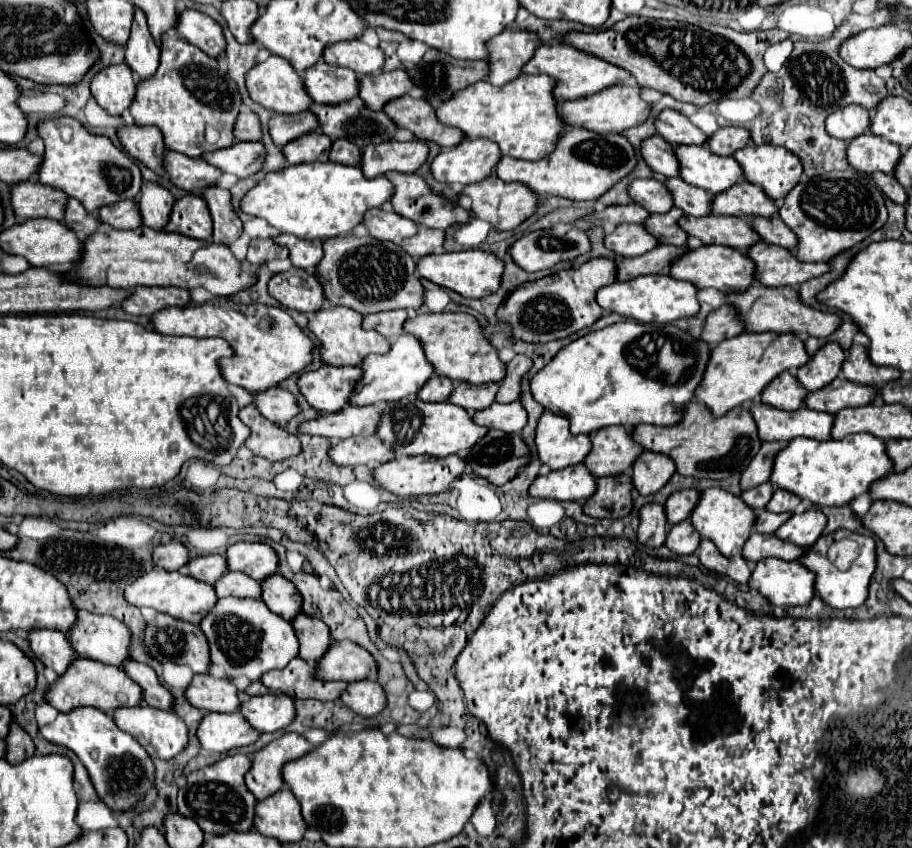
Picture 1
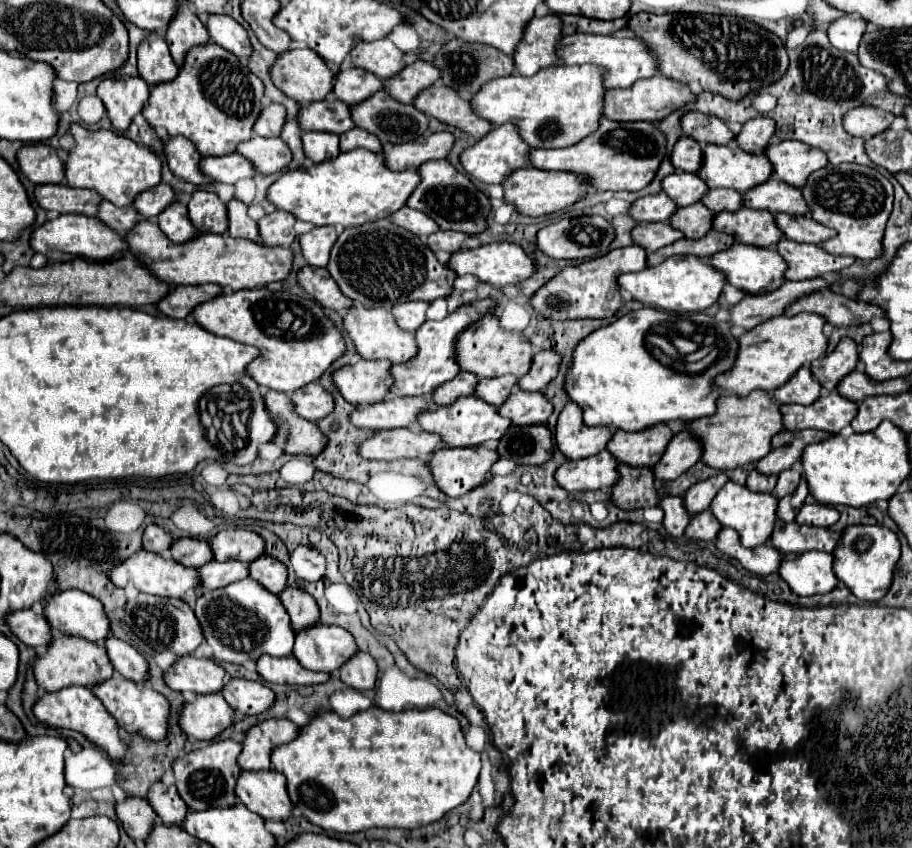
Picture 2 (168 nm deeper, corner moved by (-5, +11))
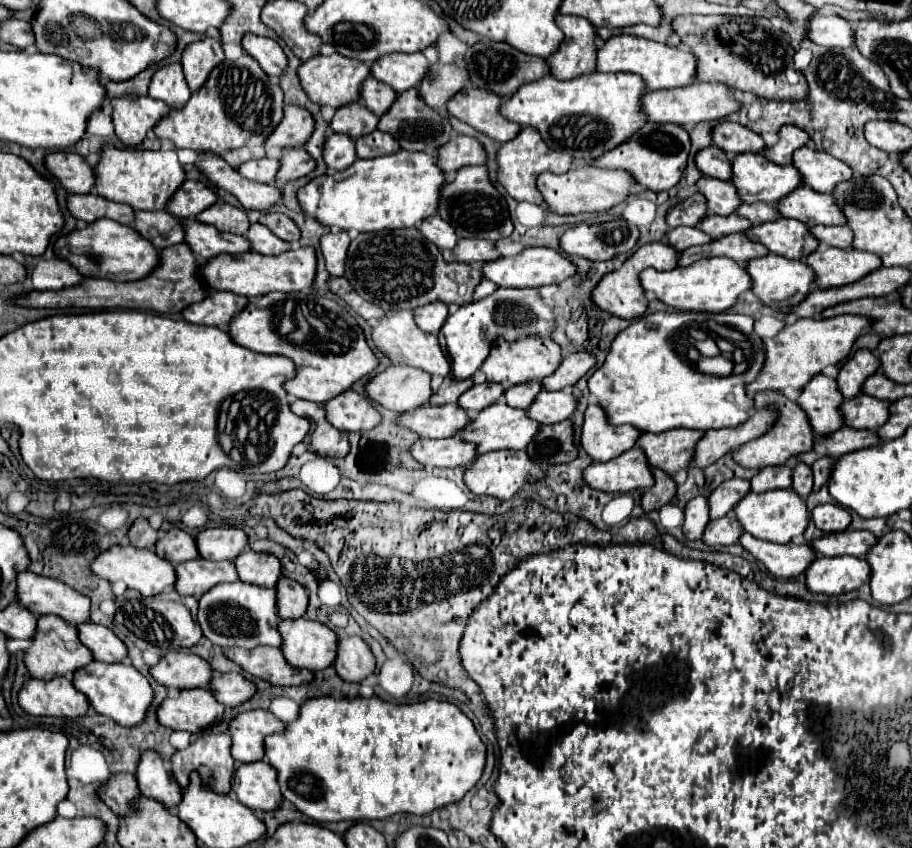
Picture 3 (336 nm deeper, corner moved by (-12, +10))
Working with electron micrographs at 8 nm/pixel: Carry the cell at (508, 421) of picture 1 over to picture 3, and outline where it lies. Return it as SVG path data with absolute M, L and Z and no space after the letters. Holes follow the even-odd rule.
M542 391L532 403L532 407L526 409L526 413L528 417L536 419L542 425L552 425L570 419L576 407L578 407L578 399L572 393Z

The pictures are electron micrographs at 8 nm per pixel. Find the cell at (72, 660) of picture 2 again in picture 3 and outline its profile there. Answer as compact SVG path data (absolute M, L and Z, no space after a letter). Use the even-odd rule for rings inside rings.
M40 615L36 633L30 641L32 645L24 651L24 665L30 671L30 675L36 679L54 679L54 677L72 675L76 669L92 661L92 653L80 643L76 627L70 623L64 623L56 615Z

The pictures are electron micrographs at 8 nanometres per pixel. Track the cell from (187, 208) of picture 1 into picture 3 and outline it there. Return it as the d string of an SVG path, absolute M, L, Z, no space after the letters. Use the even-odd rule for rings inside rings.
M216 203L208 209L204 209L198 217L196 217L200 223L206 223L206 225L214 225L216 229L220 231L228 231L228 233L234 233L234 235L244 235L250 227L250 221L246 217L246 211L230 205L230 203Z

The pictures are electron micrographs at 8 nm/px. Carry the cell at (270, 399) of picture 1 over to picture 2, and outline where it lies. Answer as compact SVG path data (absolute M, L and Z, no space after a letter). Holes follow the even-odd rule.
M315 382L307 384L305 388L299 388L297 392L291 392L289 398L293 398L295 412L311 422L325 418L333 410L333 396Z

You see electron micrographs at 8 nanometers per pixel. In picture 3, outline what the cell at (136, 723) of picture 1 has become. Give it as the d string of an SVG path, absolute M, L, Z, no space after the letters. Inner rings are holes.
M92 661L80 673L74 673L74 687L86 695L90 707L104 717L114 719L120 725L132 727L144 719L144 713L152 701L152 689L144 675L140 675L130 663L100 663Z

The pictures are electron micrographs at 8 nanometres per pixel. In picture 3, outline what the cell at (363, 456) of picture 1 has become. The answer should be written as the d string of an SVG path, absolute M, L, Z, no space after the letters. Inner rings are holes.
M446 437L446 439L420 439L412 447L412 455L422 465L432 467L462 467L470 465L476 457L476 445L460 439L460 437Z

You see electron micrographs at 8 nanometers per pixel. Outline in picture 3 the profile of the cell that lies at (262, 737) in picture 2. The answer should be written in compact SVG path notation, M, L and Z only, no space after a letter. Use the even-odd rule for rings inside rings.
M252 709L238 713L230 721L232 747L230 753L236 763L260 761L264 757L264 737L284 731L284 723L278 721L266 709Z

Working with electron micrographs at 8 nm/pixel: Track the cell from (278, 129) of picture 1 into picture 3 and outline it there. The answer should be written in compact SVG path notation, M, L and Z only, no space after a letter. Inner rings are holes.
M352 103L336 111L330 127L336 133L346 133L352 139L356 139L356 137L364 137L376 131L376 121L380 121L378 115L368 111L362 103Z

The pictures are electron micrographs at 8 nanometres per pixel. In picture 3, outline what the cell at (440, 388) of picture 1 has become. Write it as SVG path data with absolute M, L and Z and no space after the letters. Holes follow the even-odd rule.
M486 381L486 383L474 385L466 393L462 393L460 399L458 399L458 405L462 409L466 409L470 417L476 417L476 413L480 413L480 409L486 409L488 405L496 403L504 395L504 391L506 391L504 385Z

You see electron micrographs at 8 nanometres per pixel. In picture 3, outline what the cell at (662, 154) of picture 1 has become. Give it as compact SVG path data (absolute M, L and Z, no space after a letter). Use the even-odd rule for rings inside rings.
M710 145L708 149L702 149L698 155L696 155L696 165L700 167L700 171L708 177L714 177L714 179L732 179L732 171L730 171L730 165L732 165L732 159L718 147L718 145Z

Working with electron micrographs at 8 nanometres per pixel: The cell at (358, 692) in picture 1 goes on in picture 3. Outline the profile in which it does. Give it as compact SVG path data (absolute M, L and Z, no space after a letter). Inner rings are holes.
M338 637L338 651L334 659L334 667L344 681L360 683L368 675L374 673L374 655L364 643L362 637Z

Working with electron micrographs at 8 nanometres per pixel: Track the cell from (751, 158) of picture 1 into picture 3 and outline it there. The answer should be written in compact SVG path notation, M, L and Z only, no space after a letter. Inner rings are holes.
M802 147L794 153L794 167L802 173L804 185L818 193L832 193L834 185L852 179L852 169L844 161L812 147Z

